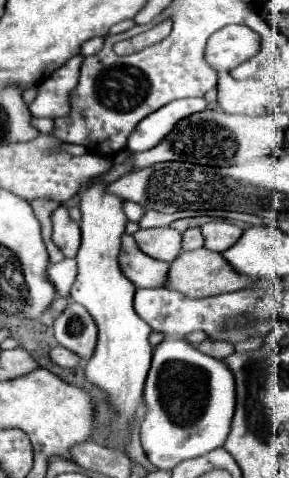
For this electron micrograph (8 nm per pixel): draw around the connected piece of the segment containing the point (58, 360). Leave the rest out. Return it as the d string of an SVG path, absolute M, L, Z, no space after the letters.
M57 345L55 349L49 351L49 359L59 365L59 367L77 367L79 365L79 357L75 353L69 353L65 347Z

